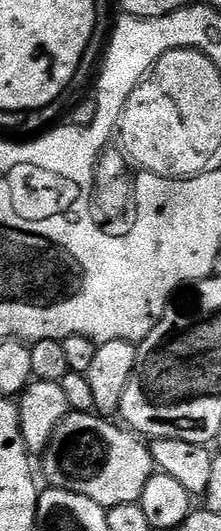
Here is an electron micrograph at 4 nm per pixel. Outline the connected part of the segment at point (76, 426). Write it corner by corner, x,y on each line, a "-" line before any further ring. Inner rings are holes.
69,410
68,415
54,429
54,437
50,437
48,448
42,452
44,459
40,467
44,470
45,484
78,493
82,497
90,497
90,501
98,501
105,509
118,505
139,503
142,489
146,489
146,481
154,474
152,453
147,442
141,441
131,430
125,429
119,422
99,414

